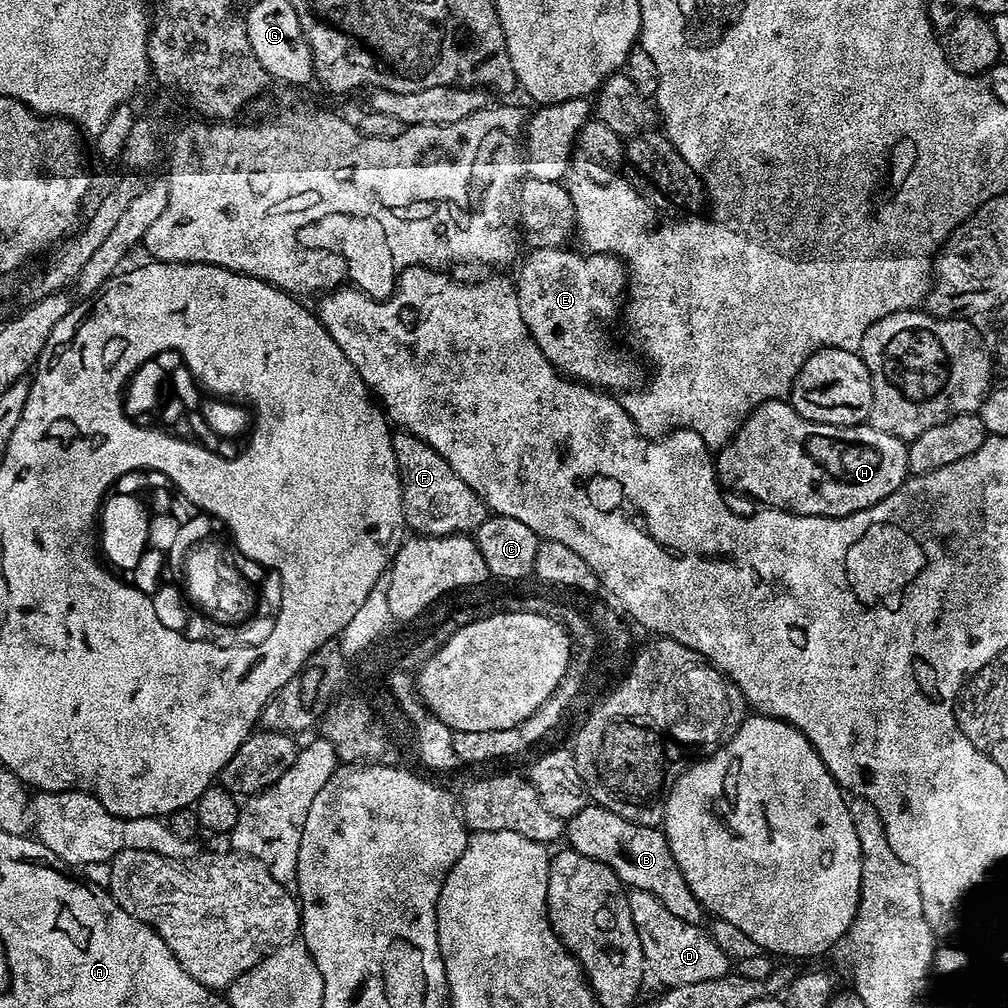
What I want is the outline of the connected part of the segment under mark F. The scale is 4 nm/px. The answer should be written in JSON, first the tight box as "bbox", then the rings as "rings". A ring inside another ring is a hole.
{"bbox":[392,430,490,536],"rings":[[[403,430],[392,433],[396,451],[396,465],[400,471],[400,485],[404,495],[404,522],[413,533],[421,536],[454,536],[472,534],[490,515],[483,496],[475,492],[426,442]]]}

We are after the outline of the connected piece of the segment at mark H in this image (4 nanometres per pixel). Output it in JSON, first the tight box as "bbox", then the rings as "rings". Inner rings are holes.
{"bbox":[714,399,908,516],"rings":[[[787,399],[767,400],[765,404],[760,404],[750,415],[744,419],[744,425],[736,431],[734,439],[719,449],[714,460],[717,477],[725,489],[737,488],[740,492],[745,492],[748,496],[753,496],[756,500],[761,500],[761,505],[770,508],[783,508],[790,512],[797,512],[800,516],[849,516],[858,510],[866,510],[878,502],[882,502],[894,490],[903,486],[908,479],[908,444],[903,440],[894,438],[894,434],[882,434],[882,430],[874,430],[872,425],[865,422],[863,424],[852,424],[849,428],[839,428],[829,424],[819,424],[813,420],[802,418],[792,409],[791,403]]]}

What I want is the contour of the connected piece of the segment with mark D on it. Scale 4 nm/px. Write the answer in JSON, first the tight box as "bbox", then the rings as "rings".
{"bbox":[628,888,730,986],"rings":[[[637,888],[628,894],[630,910],[634,918],[634,926],[638,930],[638,938],[642,942],[644,963],[661,980],[664,986],[682,986],[694,982],[710,982],[710,978],[722,978],[729,975],[730,961],[728,955],[718,947],[703,927],[678,918],[678,914],[670,914],[654,894],[643,892]]]}

